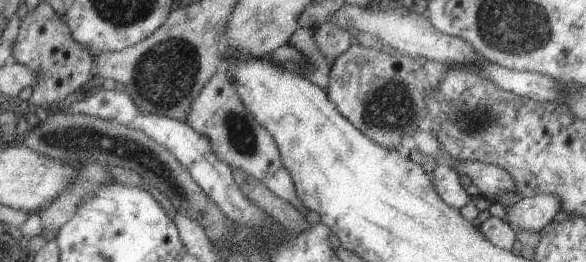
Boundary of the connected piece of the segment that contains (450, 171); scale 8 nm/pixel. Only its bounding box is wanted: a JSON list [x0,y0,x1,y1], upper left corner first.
[431,165,473,209]

